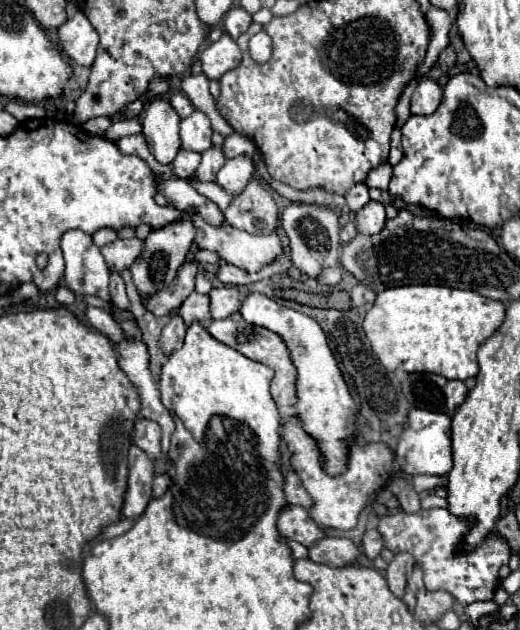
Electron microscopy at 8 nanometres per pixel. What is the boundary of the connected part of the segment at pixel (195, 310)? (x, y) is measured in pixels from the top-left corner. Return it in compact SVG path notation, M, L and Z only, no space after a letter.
M192 292L176 312L182 316L186 326L190 326L194 320L200 320L204 324L210 320L210 300L204 294Z

